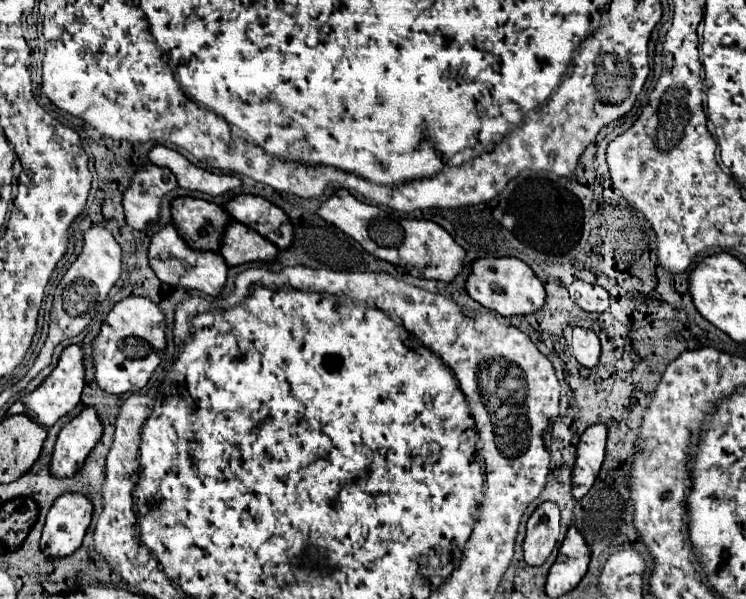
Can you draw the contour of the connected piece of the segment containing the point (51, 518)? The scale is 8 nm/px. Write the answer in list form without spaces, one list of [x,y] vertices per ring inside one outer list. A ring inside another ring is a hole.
[[[66,493],[58,497],[48,511],[40,549],[46,557],[66,557],[72,555],[90,525],[92,503],[78,493]]]

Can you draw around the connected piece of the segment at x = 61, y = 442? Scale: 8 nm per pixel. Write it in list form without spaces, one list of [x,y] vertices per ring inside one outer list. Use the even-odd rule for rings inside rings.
[[[84,409],[62,427],[50,459],[50,473],[54,473],[54,477],[72,477],[72,473],[84,465],[84,459],[100,441],[100,433],[102,425],[96,411]]]

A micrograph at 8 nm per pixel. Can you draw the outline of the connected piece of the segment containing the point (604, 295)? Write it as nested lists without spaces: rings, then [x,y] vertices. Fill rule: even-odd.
[[[574,281],[570,287],[570,299],[580,305],[584,311],[596,311],[602,313],[610,307],[610,295],[604,287],[592,285],[586,281]]]

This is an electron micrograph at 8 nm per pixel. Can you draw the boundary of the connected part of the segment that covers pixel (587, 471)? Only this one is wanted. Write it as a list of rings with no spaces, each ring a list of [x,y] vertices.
[[[596,423],[588,427],[580,435],[578,451],[576,451],[576,467],[572,469],[572,497],[580,501],[590,487],[594,485],[598,471],[604,461],[604,449],[606,449],[606,427],[602,423]]]

